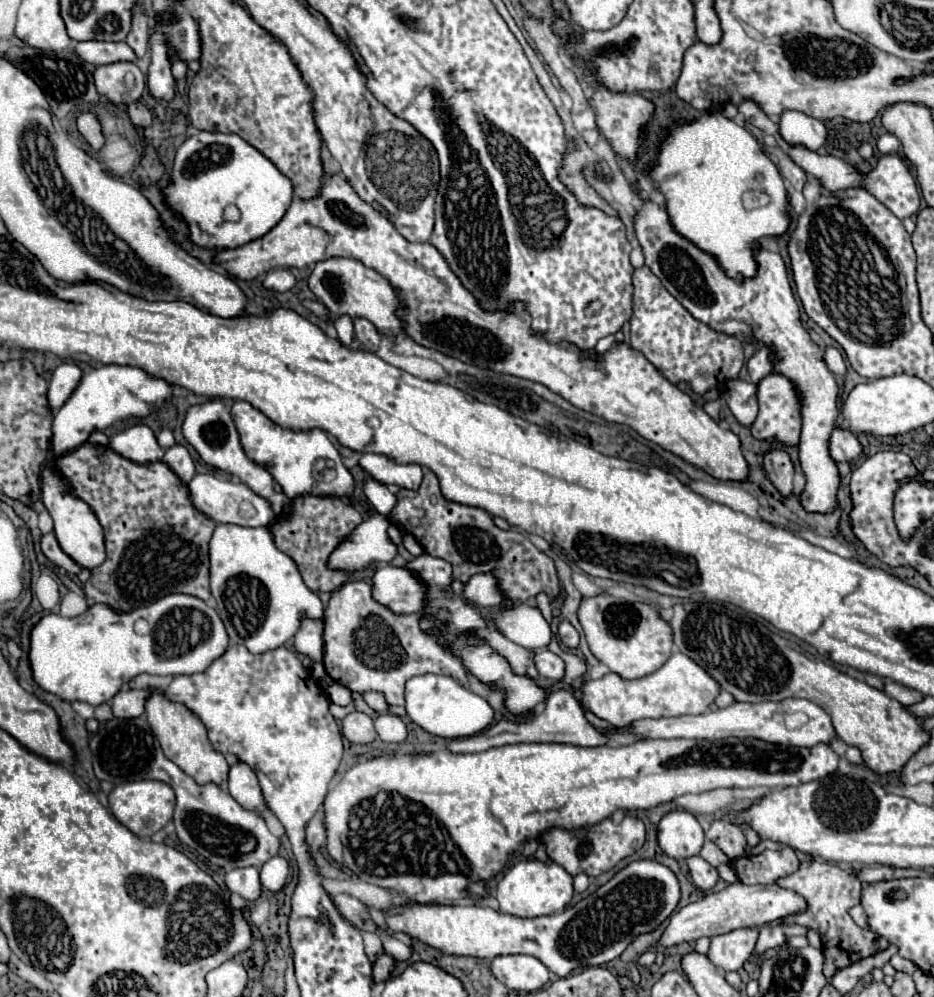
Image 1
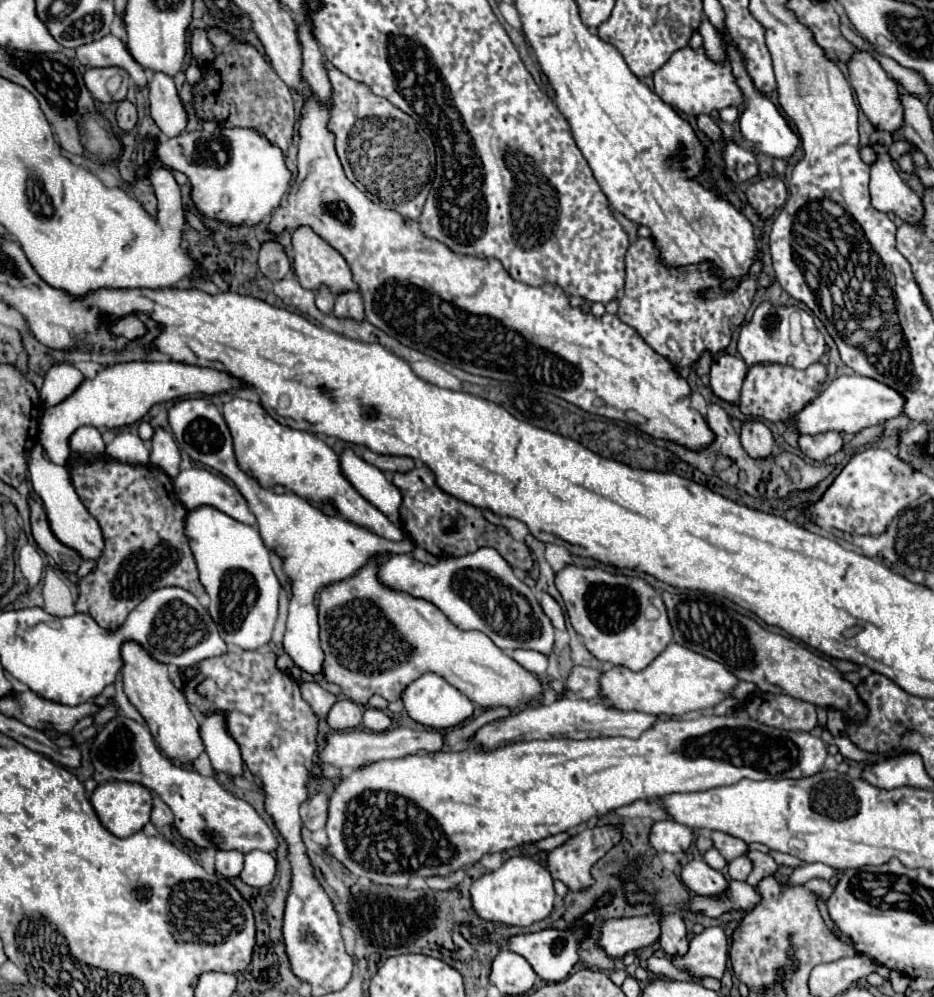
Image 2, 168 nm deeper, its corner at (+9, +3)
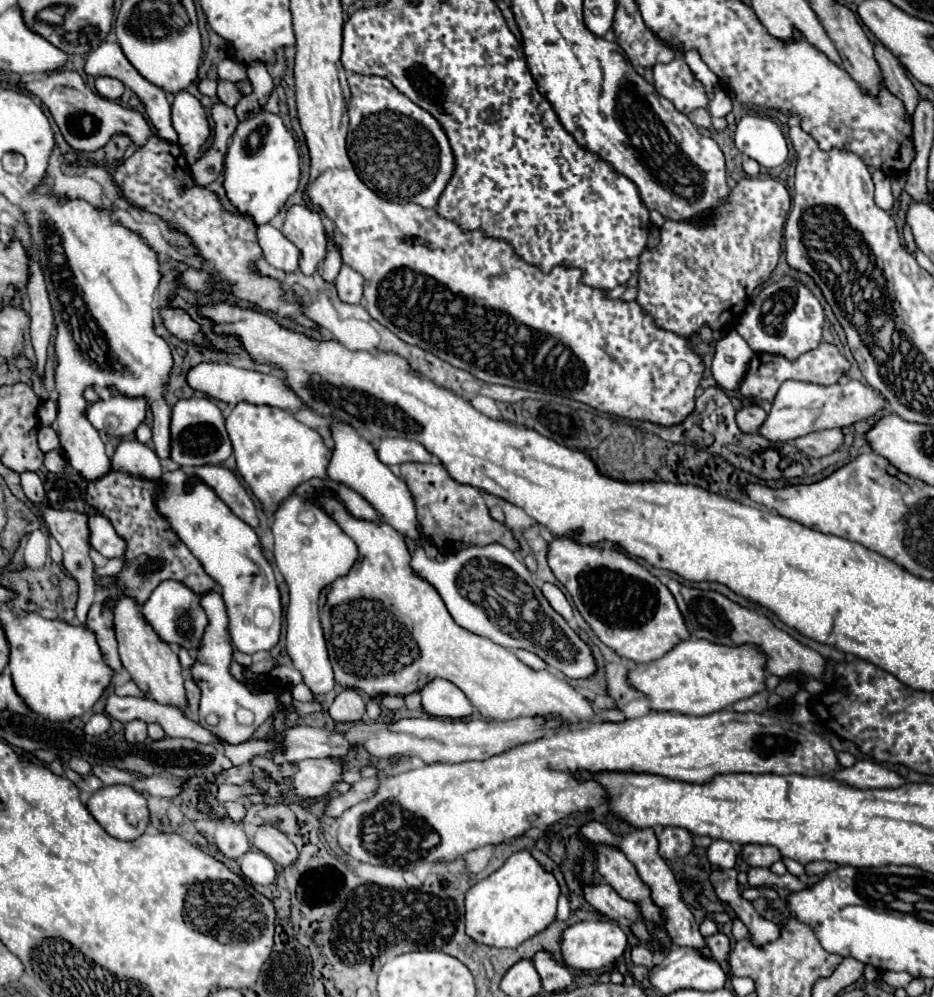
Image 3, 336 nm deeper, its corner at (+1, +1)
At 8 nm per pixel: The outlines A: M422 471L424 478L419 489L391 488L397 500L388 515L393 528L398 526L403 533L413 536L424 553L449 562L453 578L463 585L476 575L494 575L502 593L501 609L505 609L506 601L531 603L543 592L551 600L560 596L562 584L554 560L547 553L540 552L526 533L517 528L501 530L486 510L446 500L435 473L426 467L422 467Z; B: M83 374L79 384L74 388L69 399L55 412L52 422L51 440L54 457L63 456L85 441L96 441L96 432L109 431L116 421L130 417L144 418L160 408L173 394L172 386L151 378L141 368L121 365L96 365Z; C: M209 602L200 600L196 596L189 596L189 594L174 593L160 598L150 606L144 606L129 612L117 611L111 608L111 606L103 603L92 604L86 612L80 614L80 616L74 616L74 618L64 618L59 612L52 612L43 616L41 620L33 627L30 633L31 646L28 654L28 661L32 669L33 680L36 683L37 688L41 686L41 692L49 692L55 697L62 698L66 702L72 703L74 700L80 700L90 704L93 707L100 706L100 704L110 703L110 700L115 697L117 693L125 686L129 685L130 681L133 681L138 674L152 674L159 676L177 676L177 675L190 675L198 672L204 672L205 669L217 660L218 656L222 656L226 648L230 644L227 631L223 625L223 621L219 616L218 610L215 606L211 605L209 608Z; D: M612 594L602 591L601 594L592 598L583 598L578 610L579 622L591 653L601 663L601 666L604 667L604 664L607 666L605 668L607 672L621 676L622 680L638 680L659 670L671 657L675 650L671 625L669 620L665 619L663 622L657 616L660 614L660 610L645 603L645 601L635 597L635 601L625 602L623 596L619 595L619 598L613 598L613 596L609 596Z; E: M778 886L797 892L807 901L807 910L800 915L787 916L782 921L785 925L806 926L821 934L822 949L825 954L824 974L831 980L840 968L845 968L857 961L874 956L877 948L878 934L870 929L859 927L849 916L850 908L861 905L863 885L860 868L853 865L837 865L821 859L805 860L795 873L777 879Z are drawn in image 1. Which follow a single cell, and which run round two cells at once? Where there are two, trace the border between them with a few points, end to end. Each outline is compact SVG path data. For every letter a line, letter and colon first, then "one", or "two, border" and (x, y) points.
A: one
B: one
C: one
D: one
E: one

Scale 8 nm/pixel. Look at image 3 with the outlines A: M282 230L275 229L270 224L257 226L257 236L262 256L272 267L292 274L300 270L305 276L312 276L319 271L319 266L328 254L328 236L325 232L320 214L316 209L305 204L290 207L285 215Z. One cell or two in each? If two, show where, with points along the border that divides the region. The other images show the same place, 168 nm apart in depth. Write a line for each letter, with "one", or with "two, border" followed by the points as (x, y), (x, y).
A: two, border (280, 232), (299, 251), (299, 269)

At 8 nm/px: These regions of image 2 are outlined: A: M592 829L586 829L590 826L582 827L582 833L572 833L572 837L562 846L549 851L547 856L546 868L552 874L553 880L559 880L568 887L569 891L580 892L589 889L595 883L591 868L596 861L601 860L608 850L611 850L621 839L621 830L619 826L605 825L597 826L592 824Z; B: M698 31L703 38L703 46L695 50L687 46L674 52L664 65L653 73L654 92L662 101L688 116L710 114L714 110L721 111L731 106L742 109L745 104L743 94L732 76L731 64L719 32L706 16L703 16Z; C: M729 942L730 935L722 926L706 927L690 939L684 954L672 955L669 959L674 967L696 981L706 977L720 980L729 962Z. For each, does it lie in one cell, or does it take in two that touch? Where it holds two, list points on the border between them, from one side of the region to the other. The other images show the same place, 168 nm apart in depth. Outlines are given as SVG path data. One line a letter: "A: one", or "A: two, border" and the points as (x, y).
A: one
B: two, border (703, 46), (703, 52), (711, 60), (715, 62), (727, 60)
C: one

